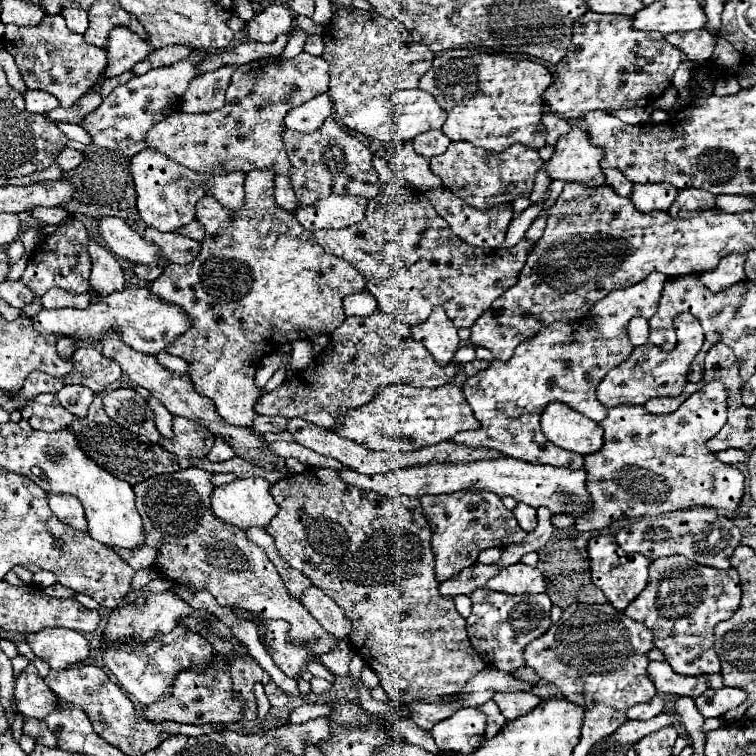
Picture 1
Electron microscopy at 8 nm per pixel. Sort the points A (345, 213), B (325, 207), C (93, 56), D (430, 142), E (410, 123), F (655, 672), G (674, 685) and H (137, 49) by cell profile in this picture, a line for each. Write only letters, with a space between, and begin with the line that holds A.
A B
C
D
E
F G
H

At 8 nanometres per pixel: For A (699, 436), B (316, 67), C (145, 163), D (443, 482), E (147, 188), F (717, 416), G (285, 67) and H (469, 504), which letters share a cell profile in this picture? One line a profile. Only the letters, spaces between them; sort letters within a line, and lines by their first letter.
A F
B G
C E
D
H

